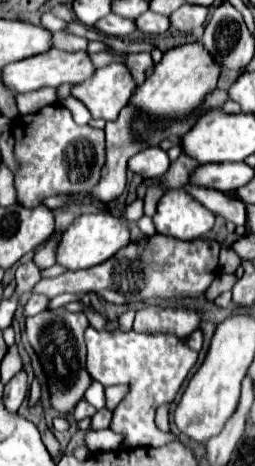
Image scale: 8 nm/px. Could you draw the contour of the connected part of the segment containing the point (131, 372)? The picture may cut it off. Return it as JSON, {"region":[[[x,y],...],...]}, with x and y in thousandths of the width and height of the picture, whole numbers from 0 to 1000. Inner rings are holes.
{"region":[[[463,682],[416,691],[408,708],[345,704],[337,708],[345,777],[337,794],[400,828],[486,824],[502,828],[494,854],[455,871],[431,923],[478,931],[478,957],[494,961],[588,961],[643,957],[667,944],[690,944],[675,931],[643,931],[604,910],[604,884],[620,871],[675,863],[706,837],[722,811],[776,773],[776,755],[753,751],[722,725],[698,725],[659,712],[533,712],[478,708]]]}

